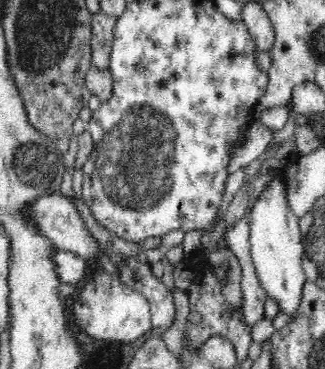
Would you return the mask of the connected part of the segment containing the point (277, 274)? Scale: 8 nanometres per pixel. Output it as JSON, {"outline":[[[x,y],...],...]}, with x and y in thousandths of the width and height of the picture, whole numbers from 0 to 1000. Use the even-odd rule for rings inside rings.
{"outline":[[[858,461],[769,566],[766,656],[775,713],[809,786],[858,827],[862,846],[902,862],[923,835],[932,775],[948,753],[929,724],[935,667],[920,599],[889,564],[880,526],[874,469]]]}

